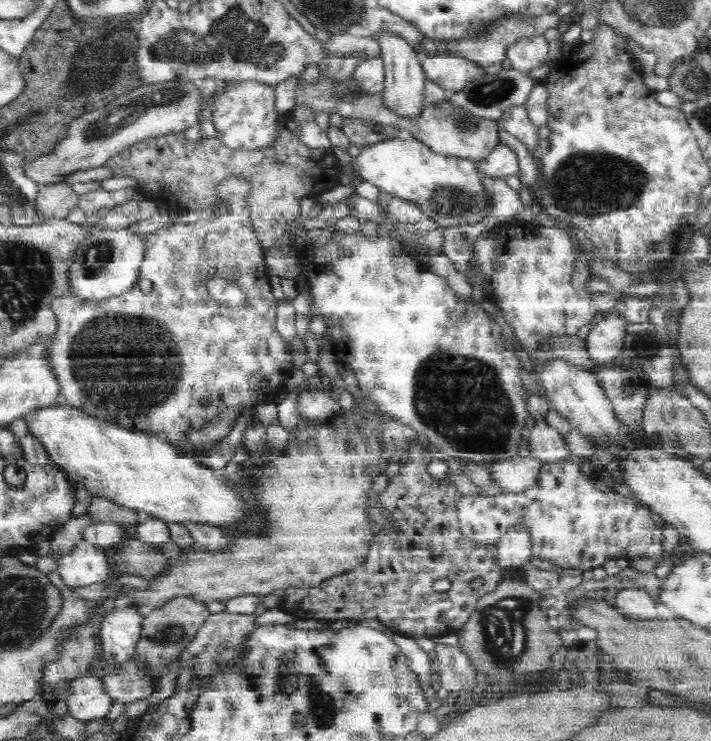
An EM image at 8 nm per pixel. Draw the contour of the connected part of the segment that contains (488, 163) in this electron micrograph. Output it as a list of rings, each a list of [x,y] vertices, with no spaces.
[[[500,138],[492,151],[488,152],[488,156],[478,162],[478,165],[481,176],[487,173],[504,179],[506,176],[516,175],[519,172],[516,152]]]

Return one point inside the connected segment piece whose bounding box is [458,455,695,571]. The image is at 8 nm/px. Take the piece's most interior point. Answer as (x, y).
(573, 523)

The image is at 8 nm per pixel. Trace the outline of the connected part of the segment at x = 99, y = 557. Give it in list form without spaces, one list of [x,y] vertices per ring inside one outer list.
[[[82,540],[58,559],[56,568],[70,588],[95,585],[113,579],[104,547]]]

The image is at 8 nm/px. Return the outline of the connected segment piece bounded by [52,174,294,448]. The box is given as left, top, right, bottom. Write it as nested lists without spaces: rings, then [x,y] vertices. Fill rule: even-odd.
[[[228,174],[213,189],[216,191],[217,196],[225,198],[229,202],[228,210],[202,219],[202,232],[214,232],[216,238],[186,238],[186,223],[176,223],[155,230],[147,234],[144,262],[140,267],[136,282],[128,292],[120,293],[118,296],[111,296],[108,299],[83,298],[72,294],[54,302],[53,309],[58,317],[58,328],[55,332],[54,344],[52,344],[52,367],[54,367],[54,371],[56,371],[56,375],[60,380],[62,399],[69,407],[82,409],[104,421],[114,422],[116,425],[136,431],[144,430],[152,433],[163,430],[172,444],[185,448],[180,430],[188,429],[189,425],[202,427],[208,421],[218,420],[221,413],[226,412],[226,410],[238,411],[240,415],[245,412],[253,414],[257,406],[271,404],[270,398],[274,400],[282,392],[289,390],[287,382],[291,378],[294,369],[292,365],[292,338],[280,334],[277,326],[276,315],[279,290],[277,289],[277,281],[267,271],[266,248],[262,246],[259,235],[251,223],[251,206],[249,205],[251,178],[242,174]],[[220,278],[224,278],[226,283],[234,283],[240,289],[240,293],[245,296],[238,306],[228,306],[218,302],[210,294],[210,283],[214,280],[220,280]],[[203,398],[211,401],[209,407],[202,406]]]

